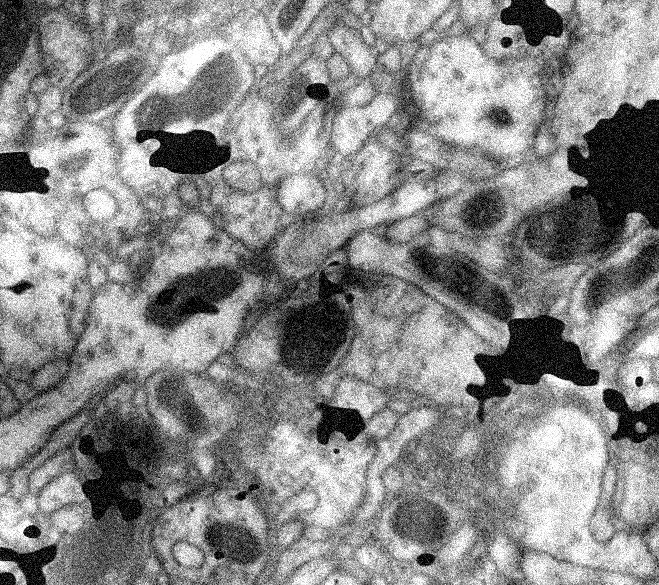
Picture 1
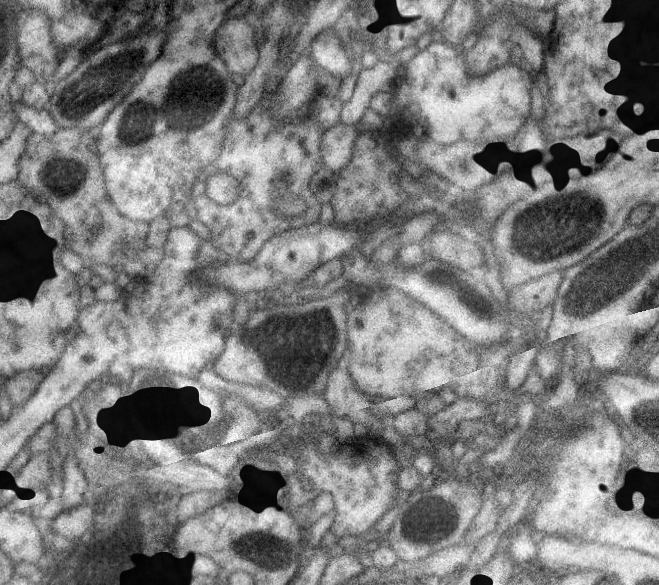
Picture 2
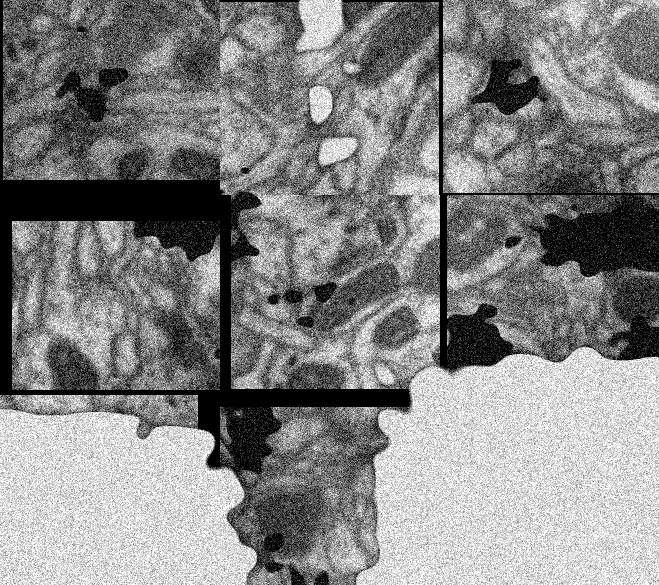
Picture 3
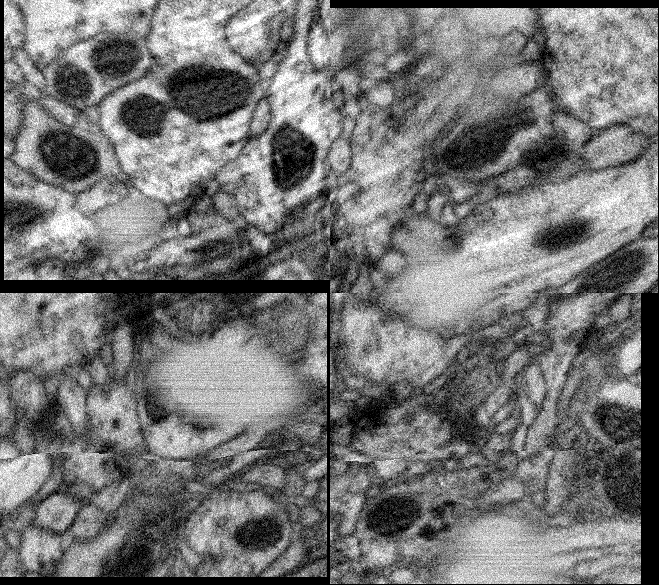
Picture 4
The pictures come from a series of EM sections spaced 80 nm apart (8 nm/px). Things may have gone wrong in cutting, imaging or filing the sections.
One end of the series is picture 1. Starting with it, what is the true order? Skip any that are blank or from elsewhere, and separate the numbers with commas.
1, 2, 3, 4

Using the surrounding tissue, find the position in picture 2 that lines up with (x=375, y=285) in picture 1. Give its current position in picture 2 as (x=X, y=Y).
(x=367, y=297)

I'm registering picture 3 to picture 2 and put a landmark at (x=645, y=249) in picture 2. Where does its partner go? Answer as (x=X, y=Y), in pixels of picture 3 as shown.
(x=431, y=13)

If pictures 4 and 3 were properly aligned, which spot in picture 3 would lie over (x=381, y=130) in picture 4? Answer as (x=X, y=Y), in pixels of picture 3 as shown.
(x=170, y=340)

